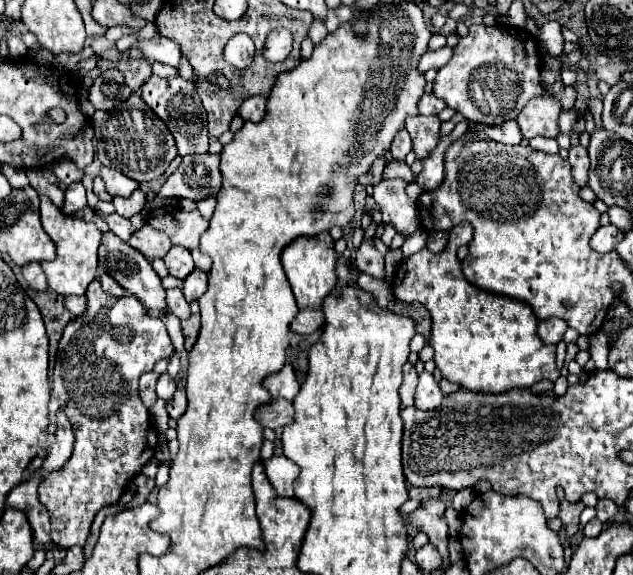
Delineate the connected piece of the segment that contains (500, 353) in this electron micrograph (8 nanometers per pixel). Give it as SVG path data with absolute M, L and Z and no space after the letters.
M462 222L456 228L450 230L448 244L442 252L434 254L426 246L402 260L396 276L392 292L402 302L420 302L428 308L432 316L432 336L428 340L428 346L434 348L434 362L438 370L442 372L442 378L460 384L466 390L474 392L508 392L512 388L530 388L538 380L546 378L554 382L560 376L560 370L556 368L556 346L544 344L538 334L538 318L532 314L532 308L524 302L516 302L514 298L504 298L500 294L486 292L472 282L466 280L462 274L462 262L458 260L456 252L460 244L468 244L472 240L474 228L470 222Z

